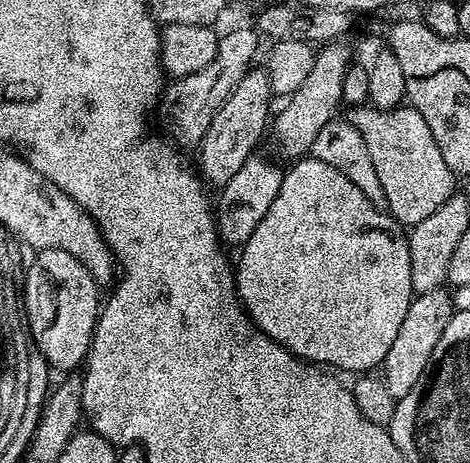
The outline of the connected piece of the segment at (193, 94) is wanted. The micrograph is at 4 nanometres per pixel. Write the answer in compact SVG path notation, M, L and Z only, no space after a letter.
M250 25L247 26L239 26L220 37L213 64L201 68L201 72L193 72L193 76L176 78L166 83L161 95L161 110L163 106L164 112L167 113L167 122L171 125L171 134L180 147L198 147L209 124L213 124L213 116L217 116L217 108L225 104L232 88L246 76L248 70L252 69L254 62L251 61L259 50L261 38Z

